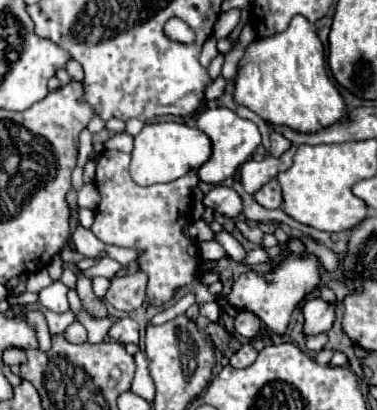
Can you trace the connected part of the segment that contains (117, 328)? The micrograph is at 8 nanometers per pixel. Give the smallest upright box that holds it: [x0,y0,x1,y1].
[108,318,138,344]

